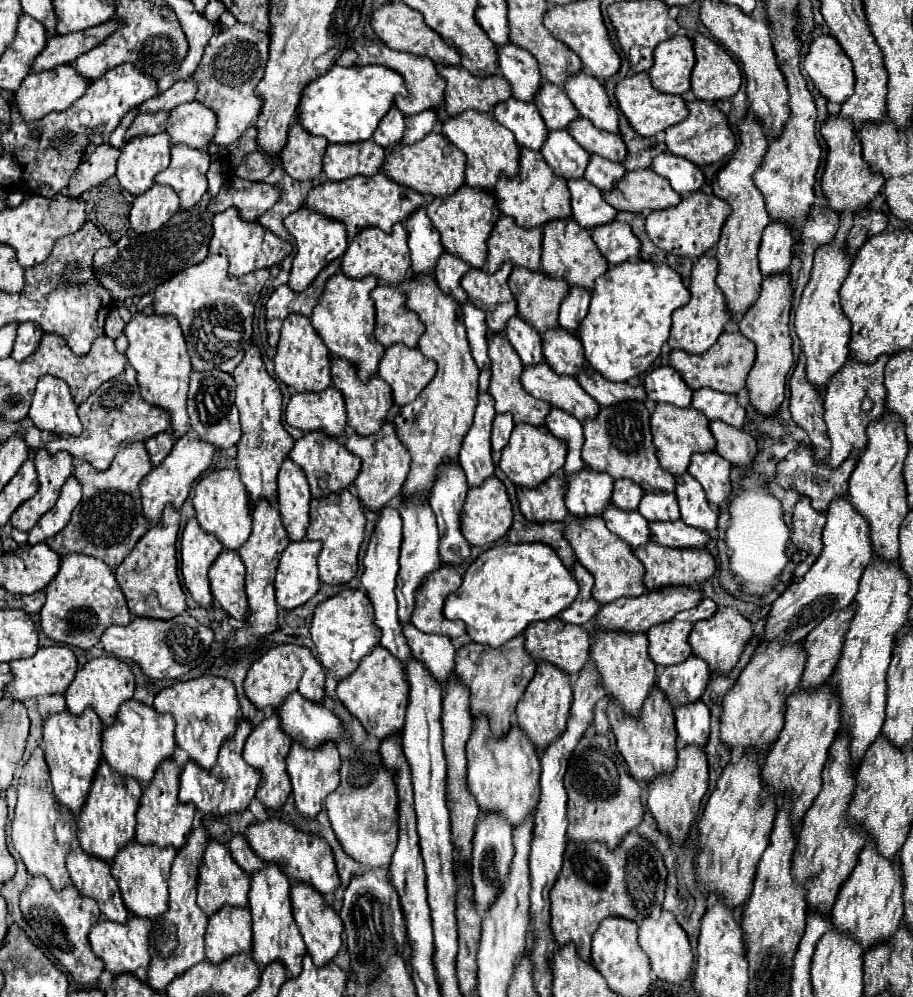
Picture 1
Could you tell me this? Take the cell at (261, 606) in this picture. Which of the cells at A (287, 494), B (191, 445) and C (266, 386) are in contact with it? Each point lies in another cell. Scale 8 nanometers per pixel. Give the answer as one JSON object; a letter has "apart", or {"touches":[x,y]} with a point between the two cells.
{"A":{"touches":[282,522]},"B":"apart","C":{"touches":[265,498]}}

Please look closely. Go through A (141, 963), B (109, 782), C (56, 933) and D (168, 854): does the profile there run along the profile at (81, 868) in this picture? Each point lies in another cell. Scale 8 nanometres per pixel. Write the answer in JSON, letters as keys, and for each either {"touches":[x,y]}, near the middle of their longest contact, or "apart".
{"A":{"touches":[115,920]},"B":{"touches":[92,854]},"C":{"touches":[87,896]},"D":{"touches":[118,889]}}

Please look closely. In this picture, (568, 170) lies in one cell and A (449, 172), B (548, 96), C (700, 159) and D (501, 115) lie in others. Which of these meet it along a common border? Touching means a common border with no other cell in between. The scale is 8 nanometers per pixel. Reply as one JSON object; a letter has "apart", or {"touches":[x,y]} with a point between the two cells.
{"A":"apart","B":{"touches":[558,130]},"C":"apart","D":{"touches":[545,141]}}

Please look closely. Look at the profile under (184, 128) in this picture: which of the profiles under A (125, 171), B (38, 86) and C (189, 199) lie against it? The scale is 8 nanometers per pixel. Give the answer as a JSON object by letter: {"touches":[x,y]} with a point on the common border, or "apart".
{"A":{"touches":[169,136]},"B":"apart","C":{"touches":[189,146]}}

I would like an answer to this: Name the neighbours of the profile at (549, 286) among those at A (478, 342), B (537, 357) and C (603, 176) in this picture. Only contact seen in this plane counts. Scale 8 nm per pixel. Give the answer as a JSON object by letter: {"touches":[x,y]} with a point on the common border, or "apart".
{"A":"apart","B":{"touches":[529,324]},"C":"apart"}

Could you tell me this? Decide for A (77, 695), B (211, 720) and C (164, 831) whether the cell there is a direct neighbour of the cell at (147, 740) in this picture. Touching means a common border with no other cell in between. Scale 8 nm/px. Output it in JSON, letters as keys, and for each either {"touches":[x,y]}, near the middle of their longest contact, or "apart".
{"A":{"touches":[117,712]},"B":{"touches":[173,720]},"C":{"touches":[155,772]}}

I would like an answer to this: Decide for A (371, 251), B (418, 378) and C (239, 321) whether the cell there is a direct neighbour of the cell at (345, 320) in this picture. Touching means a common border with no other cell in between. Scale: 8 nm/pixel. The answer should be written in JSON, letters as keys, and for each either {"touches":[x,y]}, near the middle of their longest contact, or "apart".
{"A":{"touches":[359,278]},"B":{"touches":[380,360]},"C":"apart"}

